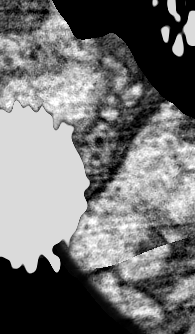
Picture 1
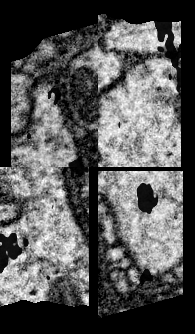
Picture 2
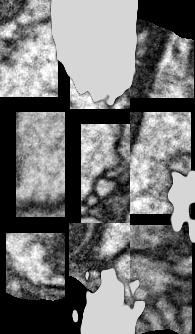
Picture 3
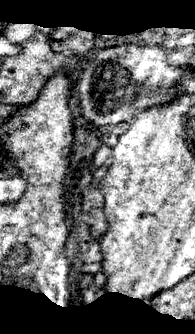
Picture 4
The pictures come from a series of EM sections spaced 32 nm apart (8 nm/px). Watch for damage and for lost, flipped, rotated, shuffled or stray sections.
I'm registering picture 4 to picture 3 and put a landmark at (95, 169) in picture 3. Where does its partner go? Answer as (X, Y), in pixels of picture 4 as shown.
(118, 171)

